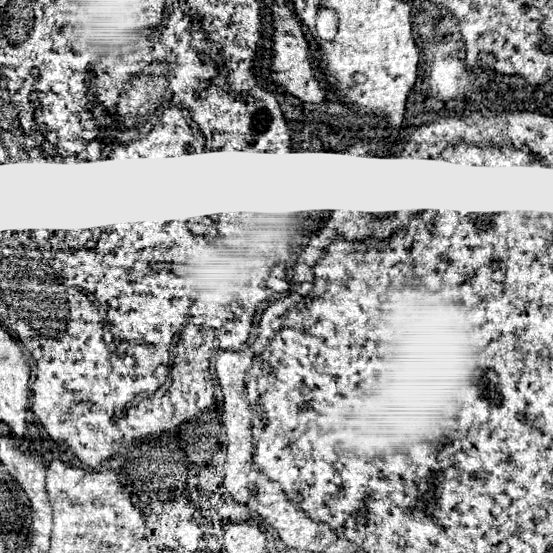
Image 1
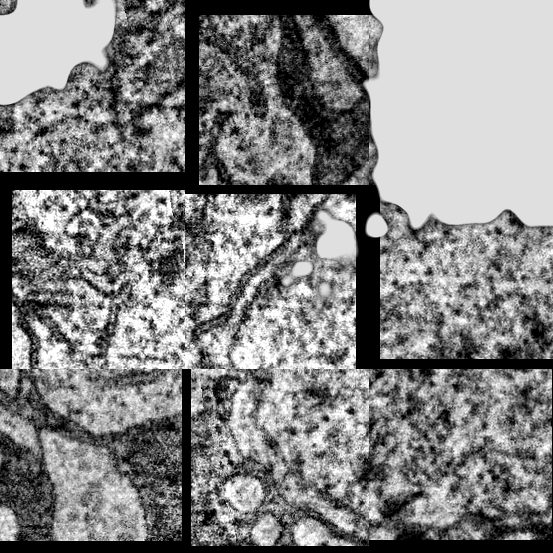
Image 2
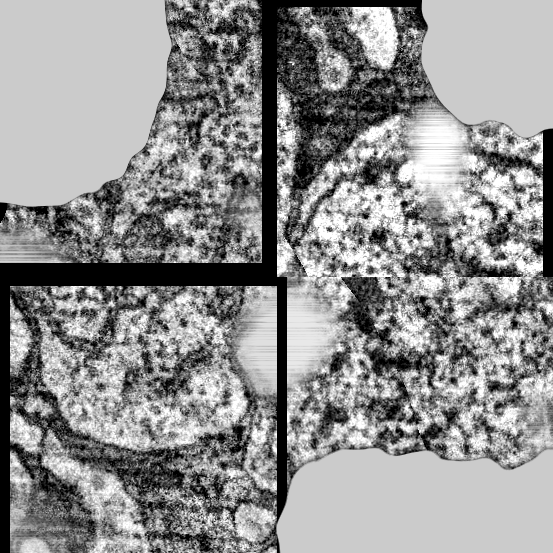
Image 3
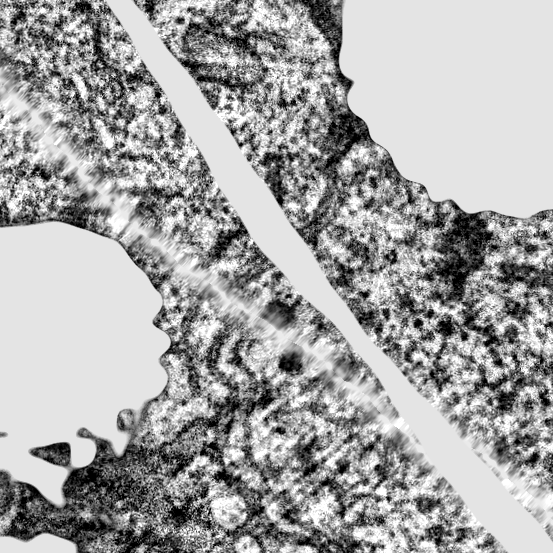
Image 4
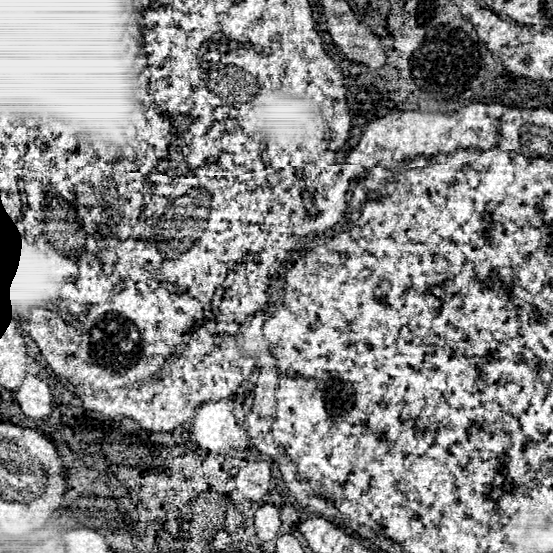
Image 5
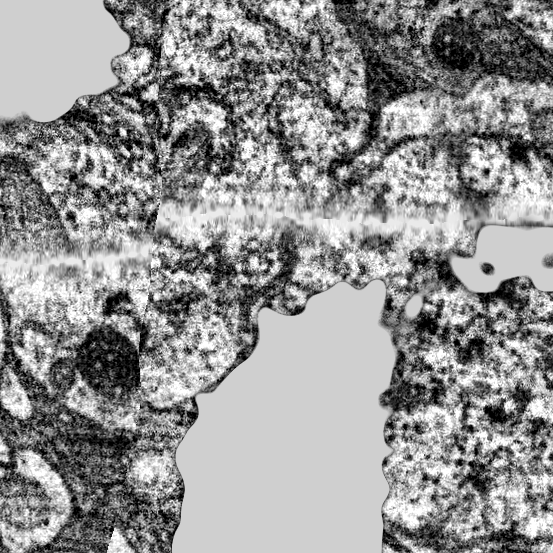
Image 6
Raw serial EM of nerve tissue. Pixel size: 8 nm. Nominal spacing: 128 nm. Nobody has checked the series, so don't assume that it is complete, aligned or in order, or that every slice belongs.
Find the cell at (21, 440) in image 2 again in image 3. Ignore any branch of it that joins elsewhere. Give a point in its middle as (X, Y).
(14, 426)

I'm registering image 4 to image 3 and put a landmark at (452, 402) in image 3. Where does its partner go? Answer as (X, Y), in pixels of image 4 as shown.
(450, 414)

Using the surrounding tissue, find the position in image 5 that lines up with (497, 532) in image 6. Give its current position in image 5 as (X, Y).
(503, 548)

